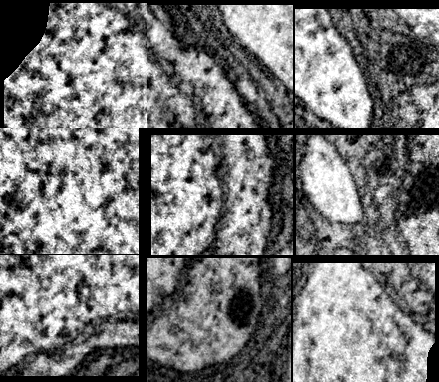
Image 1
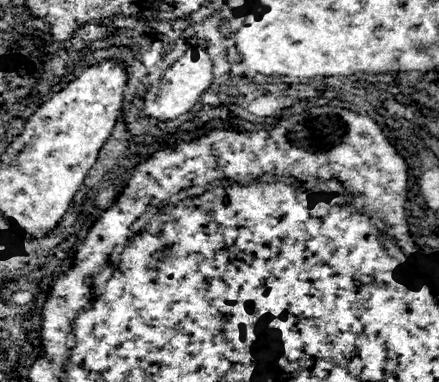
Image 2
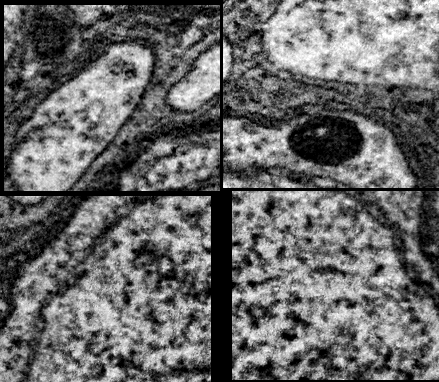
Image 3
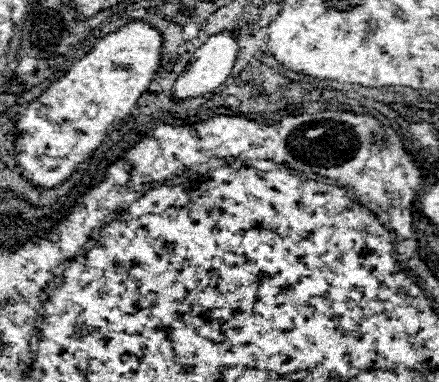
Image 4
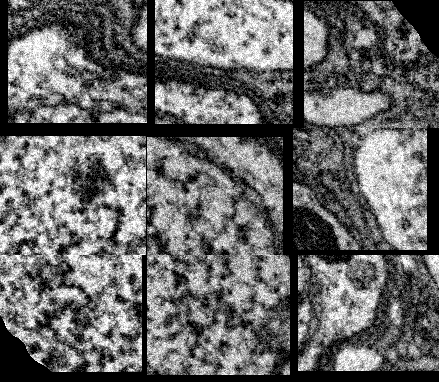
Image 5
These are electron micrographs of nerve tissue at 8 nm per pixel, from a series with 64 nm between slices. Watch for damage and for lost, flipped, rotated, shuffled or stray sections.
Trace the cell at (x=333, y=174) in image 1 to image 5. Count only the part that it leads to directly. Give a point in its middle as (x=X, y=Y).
(x=346, y=107)

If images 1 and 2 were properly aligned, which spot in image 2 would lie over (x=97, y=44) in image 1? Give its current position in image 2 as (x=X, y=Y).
(x=115, y=357)

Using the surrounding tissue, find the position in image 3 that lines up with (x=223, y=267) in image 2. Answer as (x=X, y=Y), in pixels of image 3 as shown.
(x=206, y=271)

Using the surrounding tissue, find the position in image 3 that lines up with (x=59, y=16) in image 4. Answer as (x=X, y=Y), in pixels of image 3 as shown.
(x=63, y=20)

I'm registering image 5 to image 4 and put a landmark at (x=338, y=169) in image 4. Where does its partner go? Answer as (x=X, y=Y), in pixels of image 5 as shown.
(x=315, y=259)

